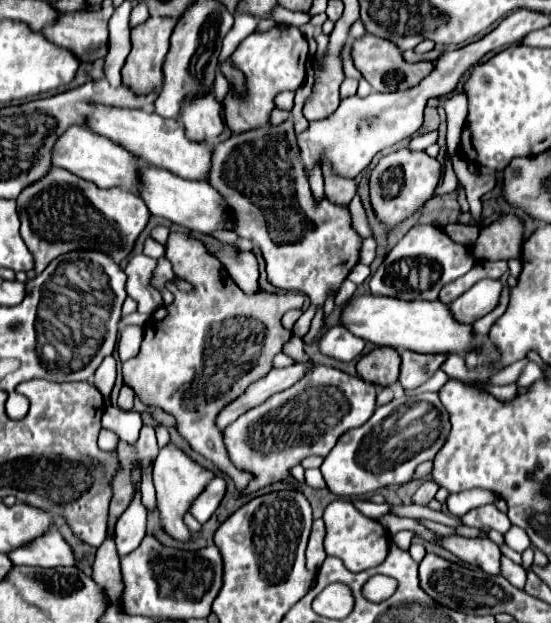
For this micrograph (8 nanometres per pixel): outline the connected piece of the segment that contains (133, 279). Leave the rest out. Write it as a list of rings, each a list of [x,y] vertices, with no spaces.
[[[135,254],[125,266],[125,274],[127,274],[125,288],[127,288],[127,294],[139,302],[141,314],[155,312],[155,308],[163,306],[161,294],[149,284],[155,266],[157,266],[157,260],[147,258],[145,254]]]

